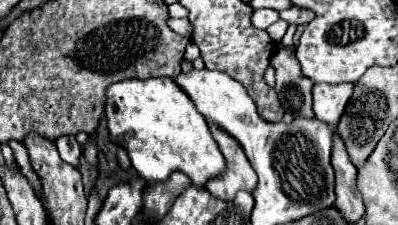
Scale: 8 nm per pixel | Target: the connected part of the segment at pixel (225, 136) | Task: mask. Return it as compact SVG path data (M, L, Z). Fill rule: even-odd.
M209 123L209 129L213 133L213 139L221 147L221 153L227 159L227 171L223 175L207 181L205 187L209 189L209 193L223 201L233 199L239 189L253 193L255 185L257 185L255 169L251 169L251 163L247 161L247 155L243 153L243 147L239 145L239 141L235 141L227 131L219 129L213 123Z

